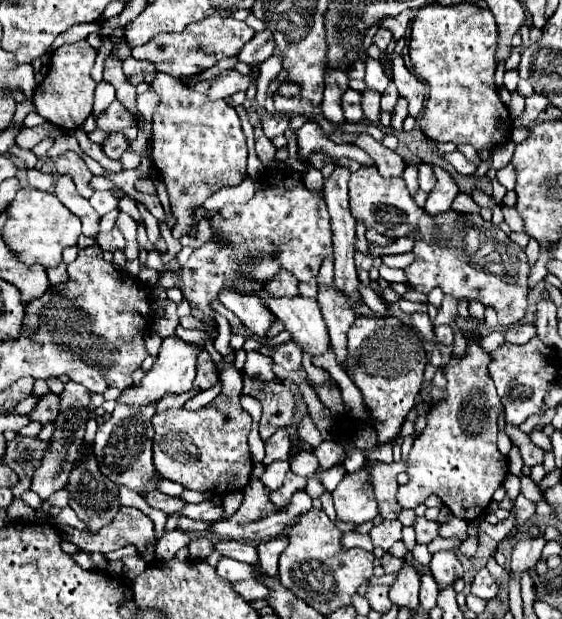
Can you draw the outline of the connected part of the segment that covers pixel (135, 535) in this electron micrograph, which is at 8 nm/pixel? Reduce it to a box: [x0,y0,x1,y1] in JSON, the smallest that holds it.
[60,506,156,562]

